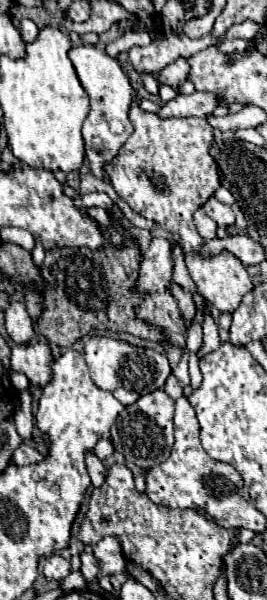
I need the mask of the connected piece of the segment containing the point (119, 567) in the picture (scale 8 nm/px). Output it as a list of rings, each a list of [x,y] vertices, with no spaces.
[[[102,538],[96,546],[94,546],[94,556],[98,560],[98,576],[114,576],[114,574],[126,574],[128,578],[132,578],[126,570],[126,558],[120,550],[120,544],[114,538]]]

